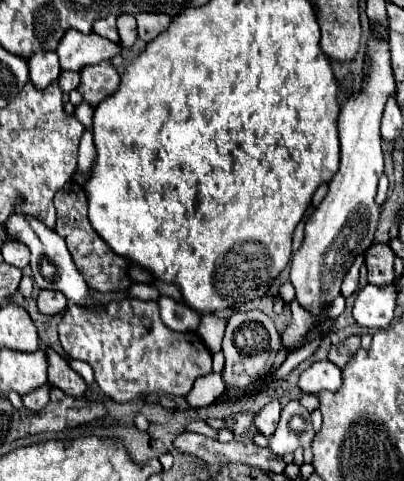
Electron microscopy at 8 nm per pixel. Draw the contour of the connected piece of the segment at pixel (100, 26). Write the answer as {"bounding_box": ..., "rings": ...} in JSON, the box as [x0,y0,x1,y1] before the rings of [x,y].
{"bounding_box":[93,17,117,43],"rings":[[[107,17],[107,19],[101,19],[101,21],[95,21],[93,23],[93,33],[105,37],[105,39],[111,39],[117,43],[117,33],[115,33],[115,17]]]}

